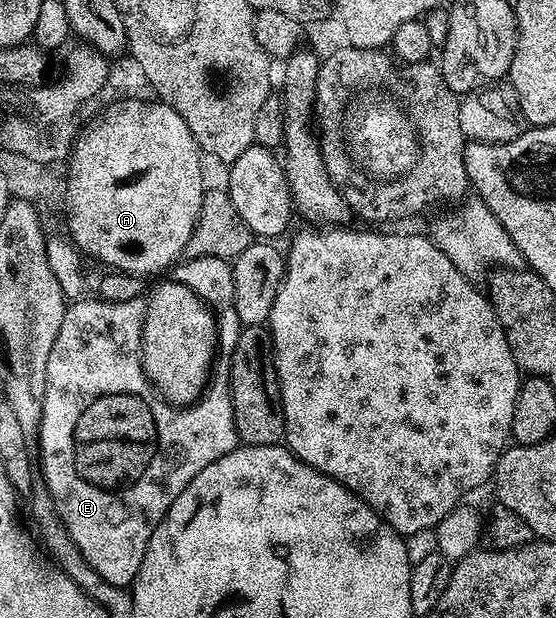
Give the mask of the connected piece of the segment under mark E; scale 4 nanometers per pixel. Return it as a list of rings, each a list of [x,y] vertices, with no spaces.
[[[214,257],[184,259],[175,266],[174,279],[178,284],[184,284],[190,291],[196,293],[212,310],[216,319],[218,352],[215,354],[210,380],[204,392],[191,405],[183,407],[172,405],[171,402],[161,397],[144,373],[140,358],[140,340],[143,337],[143,321],[147,313],[148,302],[143,296],[127,299],[126,302],[101,299],[94,299],[94,301],[73,300],[64,310],[62,327],[58,330],[58,339],[54,339],[54,347],[50,347],[50,363],[46,363],[46,399],[42,403],[38,465],[56,504],[58,515],[62,519],[66,531],[70,531],[70,539],[74,539],[74,543],[78,543],[78,551],[82,551],[86,563],[90,563],[90,567],[94,567],[94,571],[98,571],[98,575],[102,575],[102,579],[106,579],[106,583],[117,587],[131,586],[134,575],[138,575],[138,567],[142,567],[142,555],[146,555],[146,543],[150,543],[150,535],[154,535],[154,527],[158,527],[158,523],[162,523],[166,511],[170,511],[170,503],[174,503],[174,499],[178,499],[178,495],[182,495],[186,483],[190,483],[190,479],[194,479],[194,475],[198,475],[198,471],[202,471],[202,467],[210,467],[210,463],[214,463],[214,459],[222,459],[222,455],[230,455],[230,451],[234,451],[238,444],[234,427],[234,407],[230,399],[230,363],[234,355],[234,347],[238,347],[238,335],[242,326],[238,319],[238,311],[234,307],[232,261]]]

